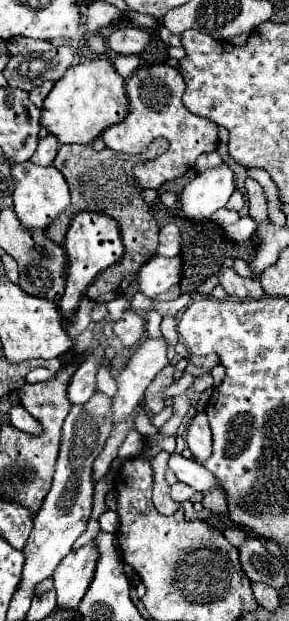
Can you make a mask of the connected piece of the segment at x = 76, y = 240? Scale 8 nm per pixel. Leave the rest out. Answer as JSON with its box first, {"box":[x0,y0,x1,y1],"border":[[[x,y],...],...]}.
{"box":[58,211,124,319],"border":[[[80,211],[70,221],[70,229],[68,229],[66,239],[64,239],[64,251],[68,255],[70,267],[68,267],[68,275],[66,275],[66,291],[64,291],[58,307],[64,313],[64,317],[70,319],[72,311],[78,307],[80,297],[84,295],[86,287],[94,281],[94,277],[102,269],[108,269],[110,265],[118,263],[118,259],[122,257],[124,245],[122,245],[120,227],[112,217],[108,217],[104,213],[100,213],[100,217],[98,217],[96,213]]]}

